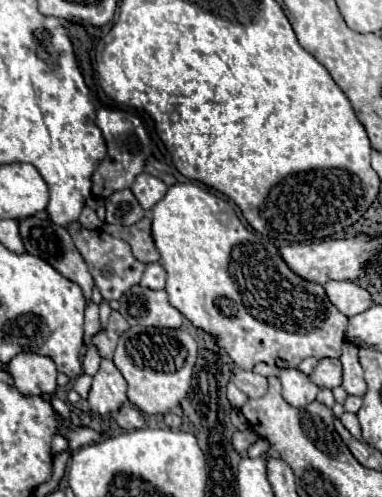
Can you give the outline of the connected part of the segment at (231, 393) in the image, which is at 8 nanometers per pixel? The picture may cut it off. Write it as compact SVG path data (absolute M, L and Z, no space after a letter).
M230 382L230 384L228 384L228 400L232 402L232 406L234 406L236 410L240 410L240 408L248 402L248 396L246 396L244 392L240 392L234 382Z

